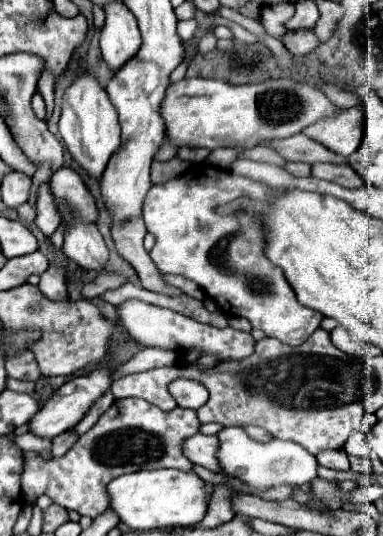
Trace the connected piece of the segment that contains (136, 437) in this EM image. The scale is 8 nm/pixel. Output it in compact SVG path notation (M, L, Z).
M142 398L116 400L100 420L76 440L76 444L62 458L28 458L22 472L22 494L26 502L34 502L38 496L46 494L56 504L76 510L80 516L96 518L110 506L108 492L102 492L114 478L138 470L156 468L178 468L192 470L192 462L182 456L178 444L186 436L196 434L200 428L194 410L176 406L170 412L162 412L154 404Z

